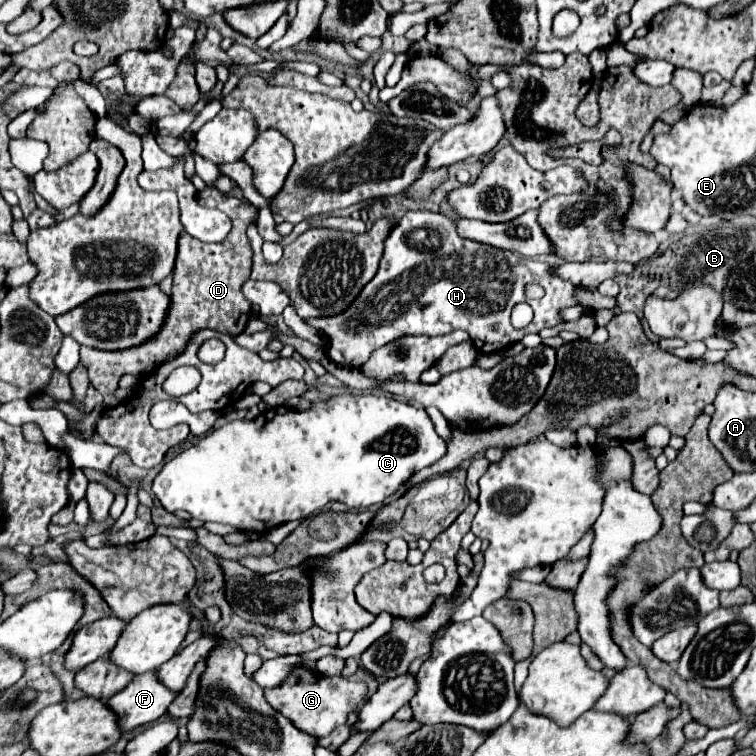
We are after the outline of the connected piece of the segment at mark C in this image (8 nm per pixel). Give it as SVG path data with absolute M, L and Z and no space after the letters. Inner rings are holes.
M341 394L341 396L333 396L333 398L327 398L327 400L313 402L311 408L307 408L307 410L293 410L291 406L277 406L277 408L269 408L267 412L259 414L251 422L233 420L233 422L223 424L221 428L217 428L217 430L209 432L207 436L203 436L191 448L177 454L171 462L167 462L163 466L163 470L157 474L157 478L153 480L153 494L159 498L161 506L167 512L185 510L193 518L199 518L203 522L221 522L221 524L235 526L241 532L255 532L257 530L257 532L267 534L267 530L279 526L287 520L301 520L301 518L317 514L327 502L343 502L349 508L357 508L357 510L375 506L375 504L383 502L385 498L393 496L413 472L419 472L421 468L437 462L443 454L445 454L445 440L441 436L437 436L437 432L433 428L433 422L431 422L431 418L427 416L427 412L423 408L415 408L415 406L405 404L405 402L399 402L399 400L393 400L393 398L387 398L387 396L377 396L377 394L357 394L357 396L355 394Z

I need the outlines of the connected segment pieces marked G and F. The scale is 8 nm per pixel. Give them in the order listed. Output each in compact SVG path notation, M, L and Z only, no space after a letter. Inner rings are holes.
M295 668L295 672L277 688L265 690L265 700L277 710L283 712L297 728L303 732L321 738L327 736L333 728L347 722L347 714L355 712L359 702L367 696L367 684L365 682L353 682L343 676L319 676L315 680L315 674L307 668Z
M151 670L137 674L121 692L109 698L107 704L117 712L123 732L129 732L137 726L159 720L175 696L177 692L159 680L159 672Z

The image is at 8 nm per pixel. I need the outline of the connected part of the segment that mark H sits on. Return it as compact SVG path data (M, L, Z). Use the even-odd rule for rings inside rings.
M409 210L385 240L379 272L363 288L355 304L339 316L307 320L307 324L327 336L329 356L333 356L335 348L345 358L345 364L353 368L361 368L375 348L399 336L439 336L457 328L469 332L479 352L491 354L519 342L525 334L539 334L543 328L561 324L559 312L577 306L577 286L553 274L551 268L549 264L459 236L455 220L445 214ZM529 282L541 284L545 298L531 300L535 310L533 322L523 330L515 330L509 316L515 304L527 300L523 290Z

